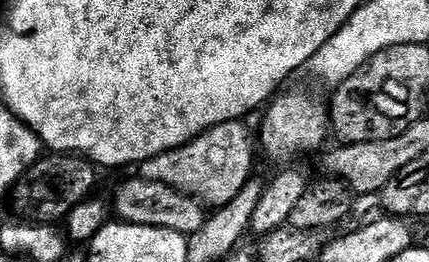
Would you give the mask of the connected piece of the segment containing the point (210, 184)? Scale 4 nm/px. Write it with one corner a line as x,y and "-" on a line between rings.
242,121
232,123
221,123
215,127
209,127
202,135
198,135
192,141
188,141
182,147
177,147
171,151
160,153
152,157
148,162
141,164
141,178
148,181
160,181
172,189
182,191
186,195
197,199
199,203
210,209
223,207
255,174
254,171
254,151
256,155
256,143
250,140
250,131
246,128
247,124

